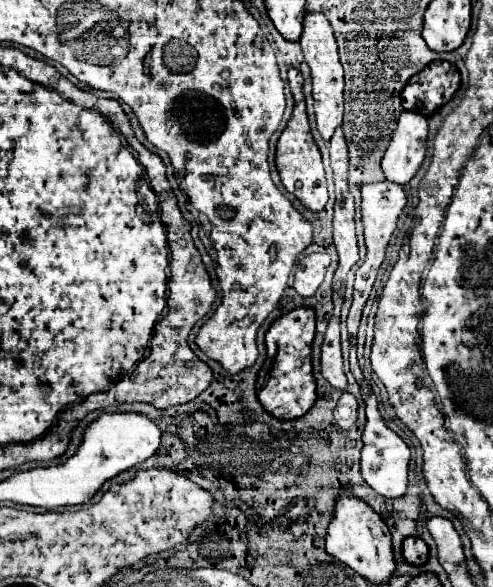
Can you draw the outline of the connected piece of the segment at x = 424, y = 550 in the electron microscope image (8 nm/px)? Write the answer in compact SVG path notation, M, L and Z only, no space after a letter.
M406 537L402 543L402 555L410 565L424 565L428 559L428 547L420 537Z

